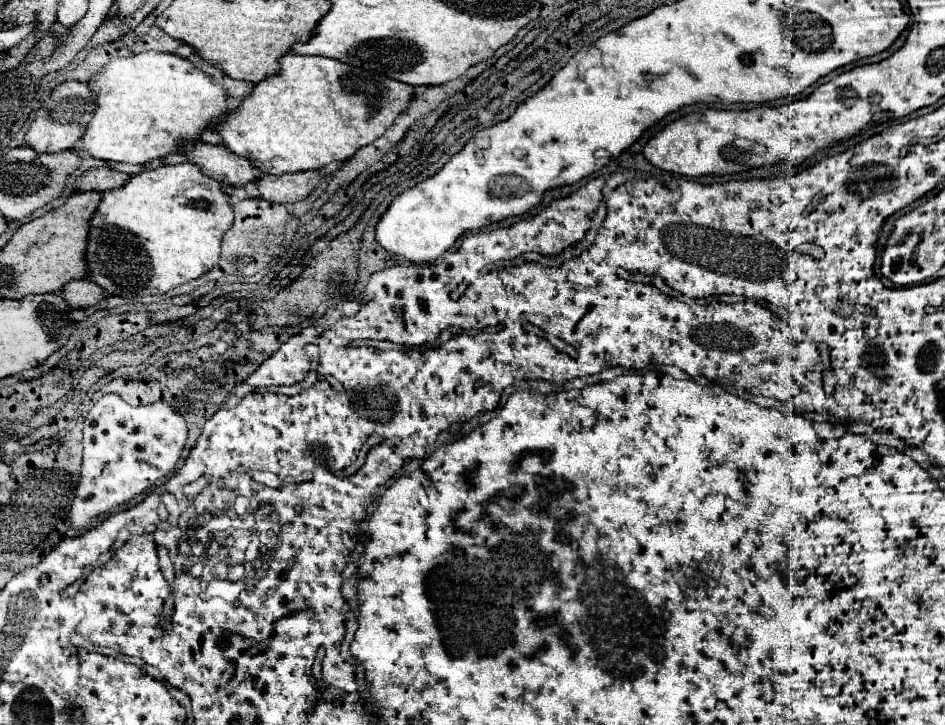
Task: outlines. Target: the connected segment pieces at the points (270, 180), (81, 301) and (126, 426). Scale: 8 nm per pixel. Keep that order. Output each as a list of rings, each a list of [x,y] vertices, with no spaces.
[[[301,171],[289,175],[261,175],[261,179],[257,179],[257,191],[259,197],[265,201],[295,203],[299,199],[305,199],[323,177],[325,175],[321,175],[319,171]]]
[[[73,279],[71,283],[63,285],[61,297],[65,299],[65,303],[69,307],[85,309],[85,307],[95,305],[103,297],[103,291],[95,283],[87,281],[87,279]]]
[[[119,395],[101,397],[83,427],[83,463],[69,511],[73,529],[87,529],[99,515],[129,503],[175,469],[187,441],[183,415],[165,401],[131,407]]]

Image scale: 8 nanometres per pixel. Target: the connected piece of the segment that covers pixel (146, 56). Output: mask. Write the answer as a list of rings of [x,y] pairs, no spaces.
[[[145,51],[129,57],[113,57],[101,67],[89,81],[89,89],[95,95],[95,111],[81,137],[81,147],[95,159],[123,161],[143,165],[147,161],[161,159],[169,153],[179,151],[185,141],[199,139],[199,133],[219,117],[227,113],[227,93],[213,83],[209,75],[195,69],[187,59],[173,53]]]

